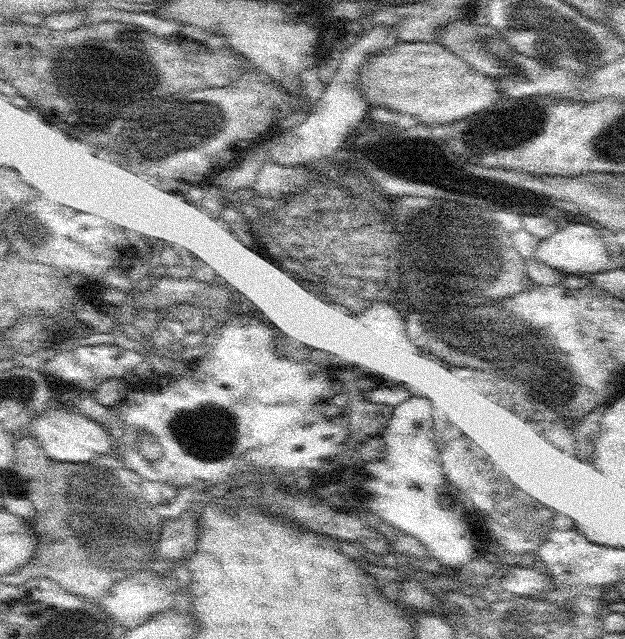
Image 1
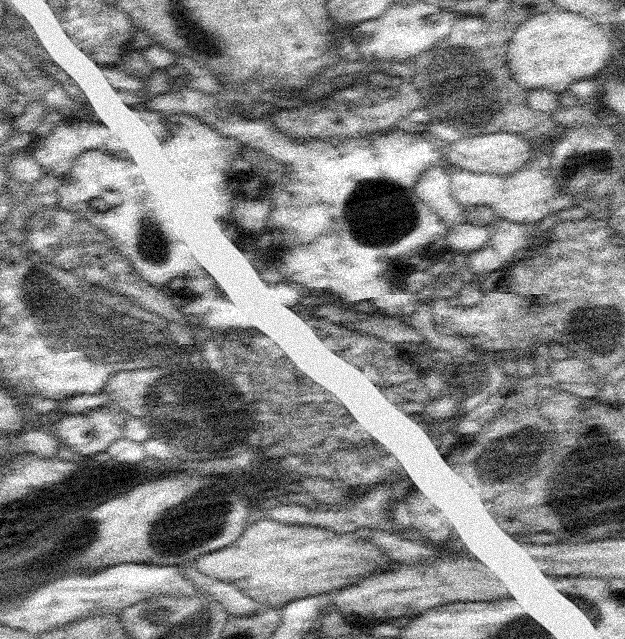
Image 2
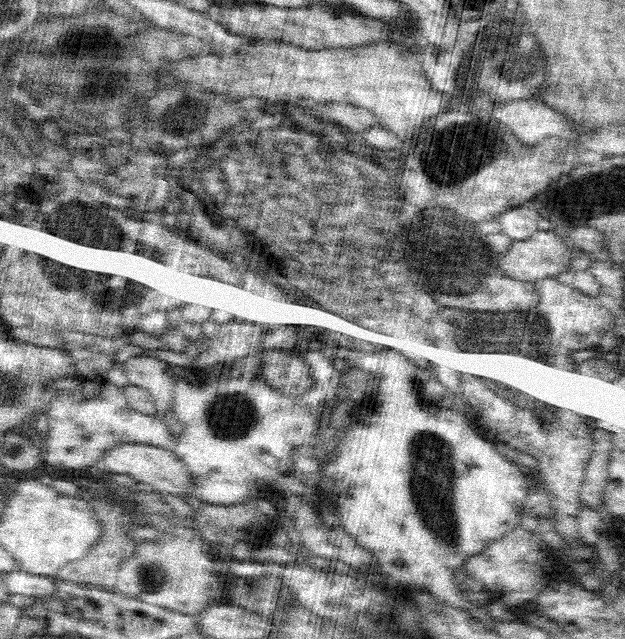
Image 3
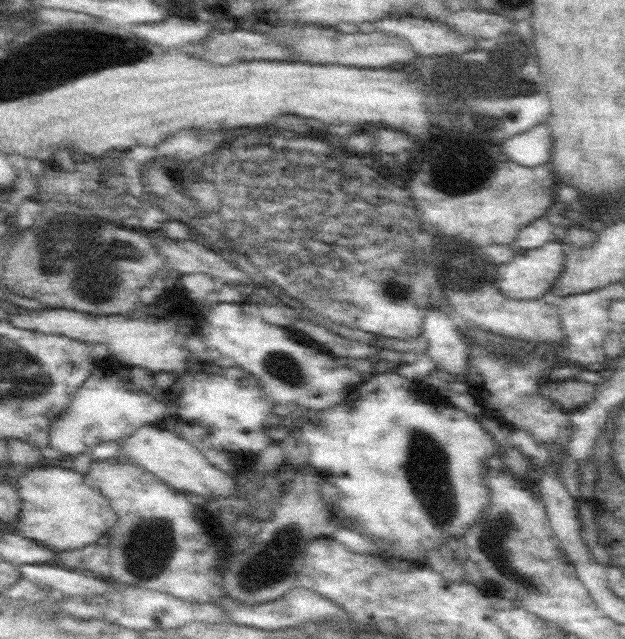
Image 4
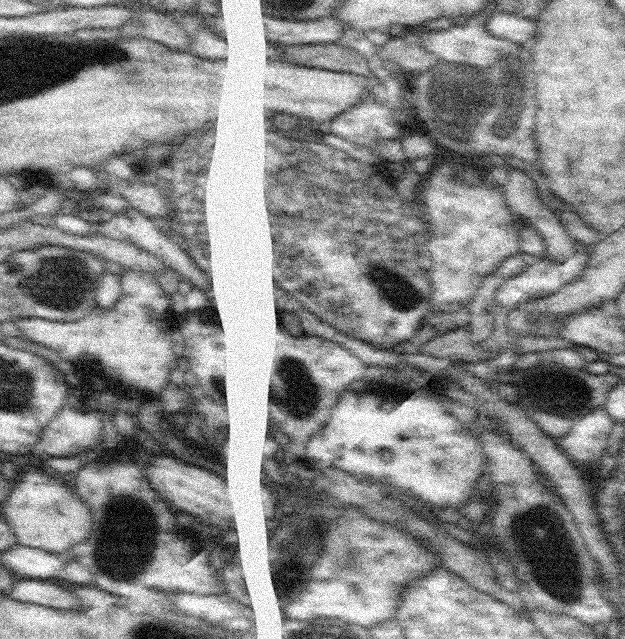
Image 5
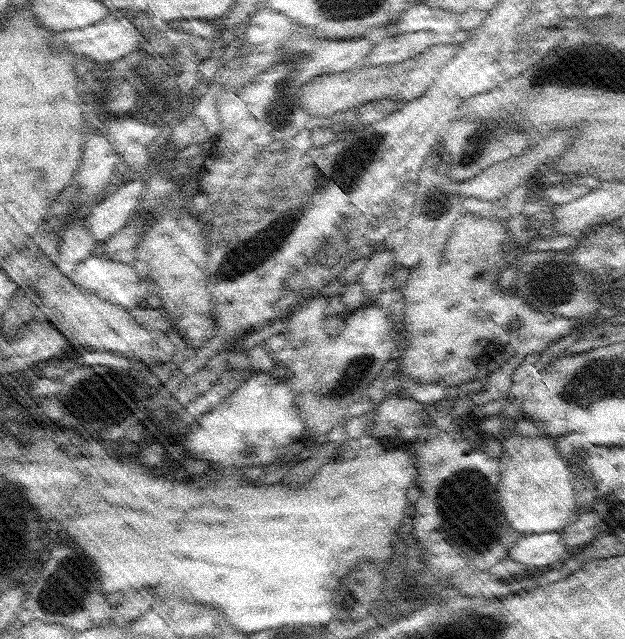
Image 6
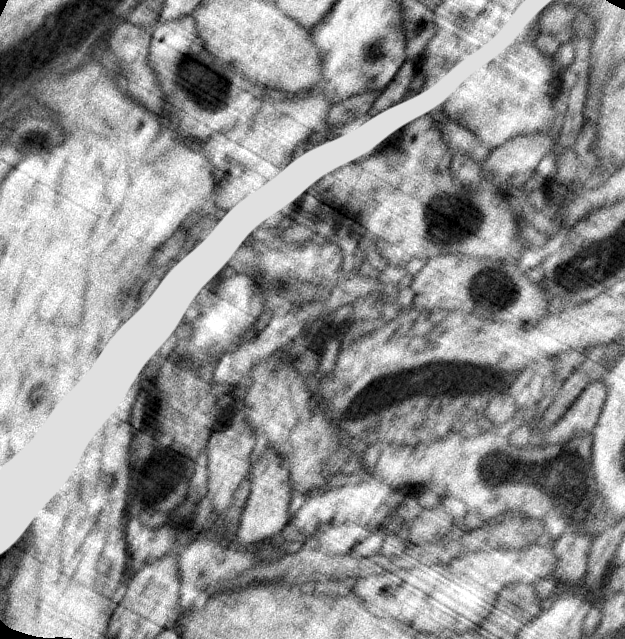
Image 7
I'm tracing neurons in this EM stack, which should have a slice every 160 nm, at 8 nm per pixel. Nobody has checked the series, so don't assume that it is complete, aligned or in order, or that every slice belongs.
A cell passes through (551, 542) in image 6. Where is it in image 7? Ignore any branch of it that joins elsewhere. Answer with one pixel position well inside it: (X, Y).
(181, 2)

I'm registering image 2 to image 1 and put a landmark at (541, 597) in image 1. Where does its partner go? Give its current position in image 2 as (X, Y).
(0, 126)

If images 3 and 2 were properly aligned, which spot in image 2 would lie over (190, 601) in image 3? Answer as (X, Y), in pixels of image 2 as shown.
(377, 22)

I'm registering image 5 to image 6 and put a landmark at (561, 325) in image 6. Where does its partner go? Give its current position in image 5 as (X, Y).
(41, 326)

